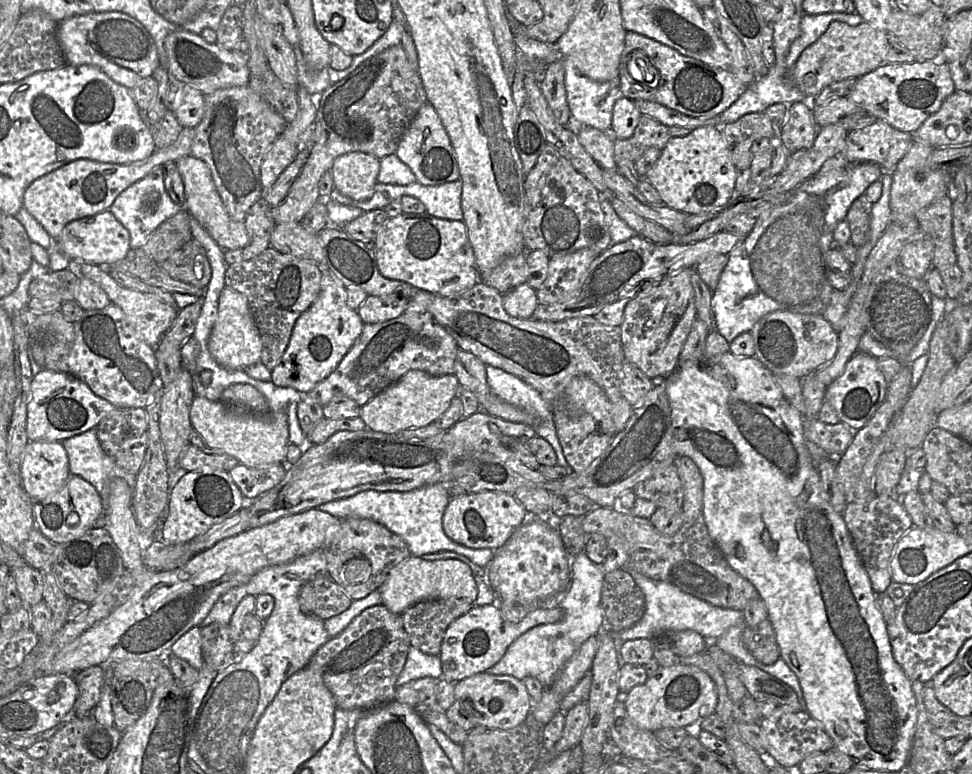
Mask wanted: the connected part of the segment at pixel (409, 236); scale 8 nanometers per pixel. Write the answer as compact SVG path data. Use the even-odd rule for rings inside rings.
M402 213L389 218L374 239L379 272L429 293L448 297L481 282L473 248L463 221L424 214Z

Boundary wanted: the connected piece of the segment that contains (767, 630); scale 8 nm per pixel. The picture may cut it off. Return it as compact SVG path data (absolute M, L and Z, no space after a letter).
M768 618L752 627L744 623L741 639L750 654L763 664L773 664L780 658L775 631Z

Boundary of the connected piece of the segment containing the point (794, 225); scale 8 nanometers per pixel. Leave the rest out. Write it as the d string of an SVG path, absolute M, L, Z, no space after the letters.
M838 154L829 158L814 176L801 183L784 204L756 218L752 231L728 254L728 263L713 291L714 330L731 343L740 334L750 332L760 319L771 312L823 314L834 290L827 279L825 266L825 256L834 246L834 229L846 218L854 200L884 173L876 163L851 163L844 154Z

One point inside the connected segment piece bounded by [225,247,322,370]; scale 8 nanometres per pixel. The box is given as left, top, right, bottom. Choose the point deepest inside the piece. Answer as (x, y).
(279, 287)

